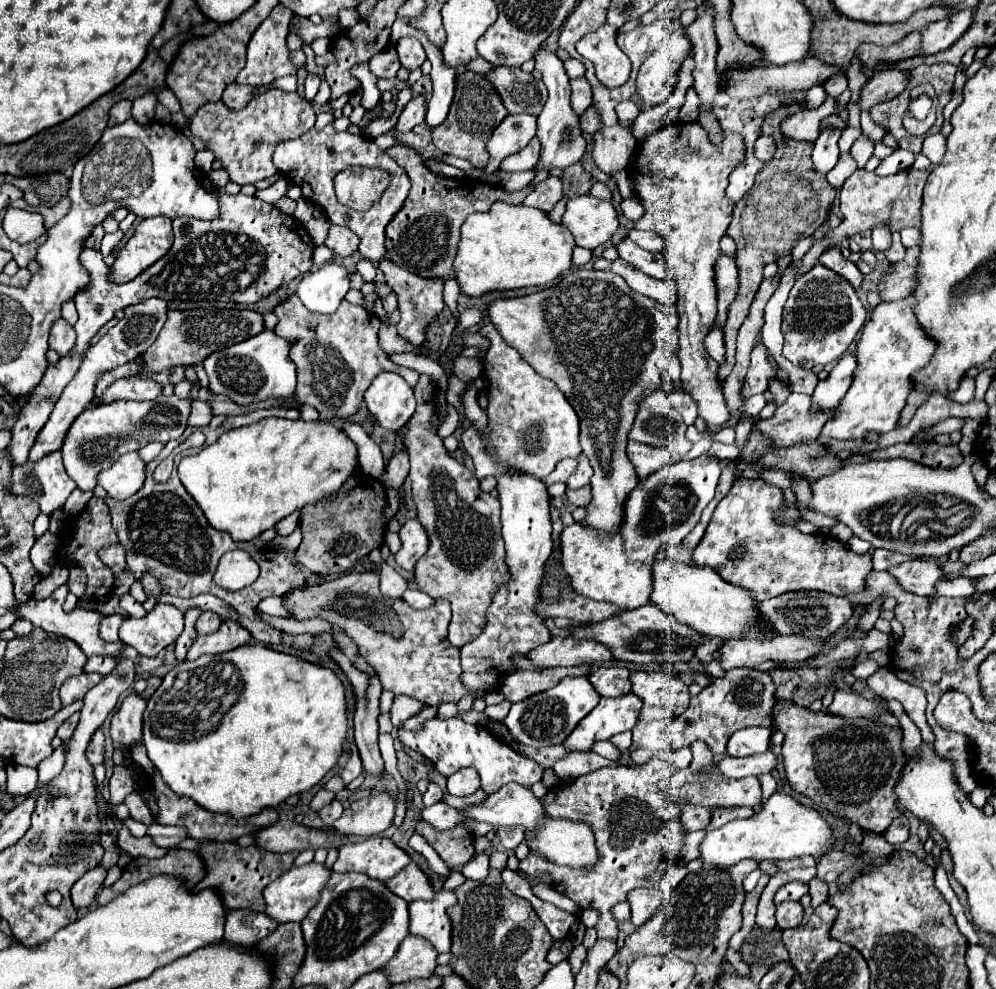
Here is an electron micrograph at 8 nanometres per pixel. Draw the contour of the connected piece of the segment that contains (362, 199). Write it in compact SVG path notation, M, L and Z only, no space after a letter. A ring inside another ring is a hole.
M347 167L347 171L341 171L335 177L337 199L351 209L365 211L379 199L379 195L383 195L389 179L391 177L387 171L371 167Z

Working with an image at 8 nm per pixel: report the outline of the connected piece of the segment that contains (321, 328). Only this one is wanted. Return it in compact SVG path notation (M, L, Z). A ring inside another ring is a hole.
M291 295L279 303L273 313L279 317L275 333L289 341L289 355L297 365L295 399L299 403L313 405L321 413L323 421L351 417L359 409L373 377L381 371L399 373L411 387L419 380L420 374L417 371L395 365L389 355L381 351L377 339L381 319L365 307L343 301L335 313L321 315L305 309L303 303Z

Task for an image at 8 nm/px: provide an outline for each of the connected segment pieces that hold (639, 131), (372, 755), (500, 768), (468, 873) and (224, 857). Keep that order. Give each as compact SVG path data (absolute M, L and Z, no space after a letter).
M689 57L681 71L679 71L679 83L675 87L675 91L671 93L671 97L661 103L661 105L655 105L655 107L649 107L645 111L639 113L639 117L633 121L633 125L629 127L635 141L643 139L645 135L651 135L655 131L659 131L661 127L669 125L669 123L675 123L677 121L677 113L679 113L679 107L683 105L685 101L685 91L693 85L693 77L691 77L691 71L693 71L693 59Z
M371 677L367 689L367 701L363 703L359 701L355 713L355 743L359 749L359 757L363 761L363 769L373 775L383 773L383 759L377 745L379 695L381 695L381 683L377 677Z
M461 717L455 719L431 719L425 723L425 729L421 733L411 733L411 731L397 731L397 739L425 755L427 759L431 759L437 767L437 771L445 777L449 777L449 773L455 773L461 767L471 767L479 773L481 777L481 785L487 793L495 793L501 785L517 781L523 787L531 787L533 783L541 781L541 765L537 765L531 759L525 759L523 755L519 755L517 751L513 751L507 743L499 741L487 727L479 727L479 725L469 725L465 723Z
M479 853L475 855L463 869L461 873L467 877L467 879L485 879L485 875L489 873L489 855L487 853Z
M215 841L201 845L199 853L205 861L207 875L199 885L193 887L193 891L201 891L205 887L217 887L227 909L251 909L251 911L265 911L265 899L261 895L265 885L275 881L287 869L291 869L295 859L293 851L279 855L259 849L257 845L251 845L247 849L237 849L237 845L233 843L215 843Z

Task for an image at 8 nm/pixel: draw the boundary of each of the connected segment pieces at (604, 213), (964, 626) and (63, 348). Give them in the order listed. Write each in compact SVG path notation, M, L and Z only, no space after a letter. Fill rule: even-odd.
M577 195L569 199L563 223L573 233L577 245L595 249L607 243L619 229L617 211L611 201L593 195Z
M967 617L959 627L957 627L957 631L955 631L955 635L953 635L953 639L955 639L955 643L957 645L963 645L963 641L969 637L969 633L971 633L971 619Z
M57 319L55 325L51 325L51 337L49 347L55 349L59 355L65 355L75 343L75 331L65 319Z

